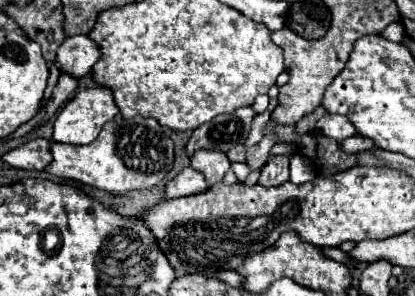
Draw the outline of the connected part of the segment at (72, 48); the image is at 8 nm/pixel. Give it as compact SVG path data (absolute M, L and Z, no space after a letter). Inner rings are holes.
M82 34L66 38L56 52L56 64L60 72L72 78L86 76L98 62L98 58L100 58L98 46L92 40L88 40L88 36Z

